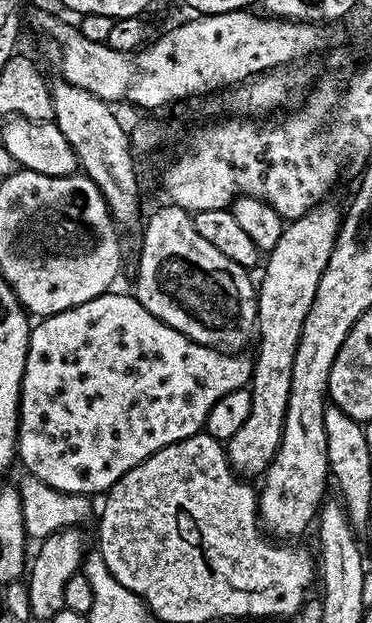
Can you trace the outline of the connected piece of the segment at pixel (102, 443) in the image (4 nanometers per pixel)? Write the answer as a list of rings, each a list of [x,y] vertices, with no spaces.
[[[115,294],[98,295],[93,297],[93,301],[85,301],[73,309],[65,309],[56,315],[40,318],[31,328],[29,349],[25,357],[23,388],[19,394],[17,459],[20,464],[23,462],[27,466],[25,471],[28,476],[39,478],[45,485],[59,490],[63,494],[88,497],[96,497],[95,495],[100,494],[99,496],[102,496],[110,491],[111,486],[118,479],[125,477],[125,473],[129,473],[129,469],[141,465],[141,461],[145,461],[153,453],[157,453],[177,441],[200,434],[206,428],[207,418],[213,405],[217,405],[217,401],[221,401],[221,397],[225,397],[225,393],[242,391],[251,382],[253,363],[250,358],[246,359],[246,354],[228,353],[218,347],[201,345],[197,341],[185,337],[185,333],[177,333],[177,329],[173,329],[162,323],[157,317],[153,317],[153,313],[149,313],[149,309],[145,309],[145,305],[141,305],[141,301],[135,298],[134,294]]]

